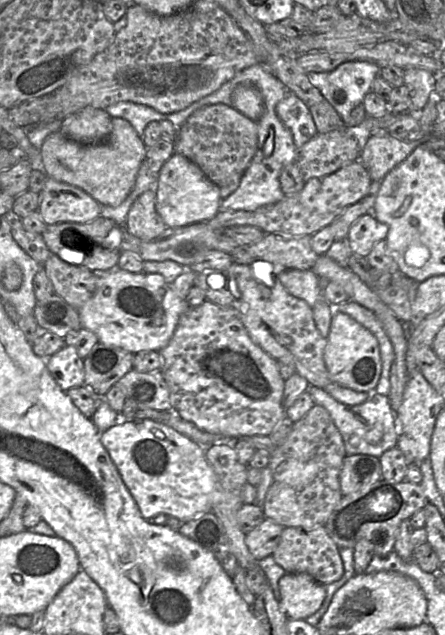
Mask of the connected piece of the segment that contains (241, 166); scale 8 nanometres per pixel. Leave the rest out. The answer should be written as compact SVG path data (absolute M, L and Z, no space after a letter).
M219 103L196 110L177 128L174 153L195 163L206 177L218 186L220 197L224 199L238 187L256 152L257 143L257 122L247 118L233 106Z

